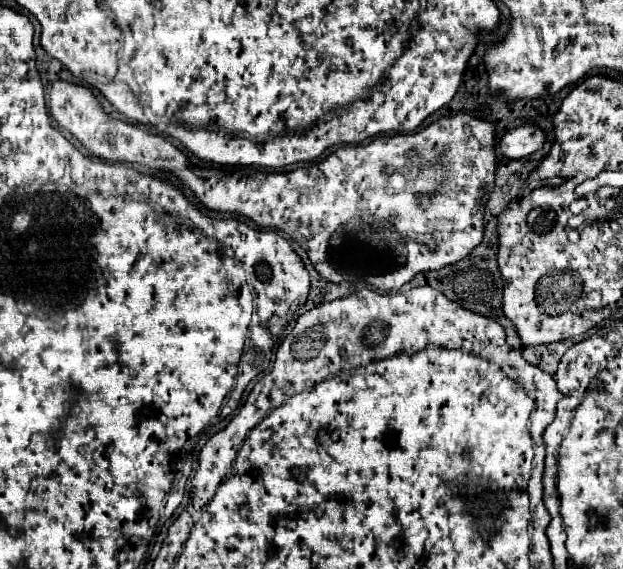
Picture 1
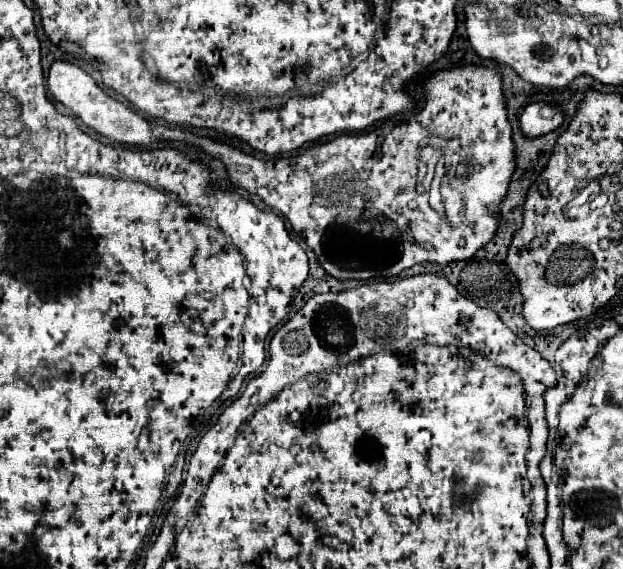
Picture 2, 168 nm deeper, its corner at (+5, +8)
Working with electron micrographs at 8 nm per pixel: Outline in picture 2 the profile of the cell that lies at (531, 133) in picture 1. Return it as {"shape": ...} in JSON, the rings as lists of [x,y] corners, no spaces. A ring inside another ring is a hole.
{"shape":[[[531,103],[519,117],[519,131],[525,137],[541,137],[563,123],[563,111],[549,107],[547,103]]]}

